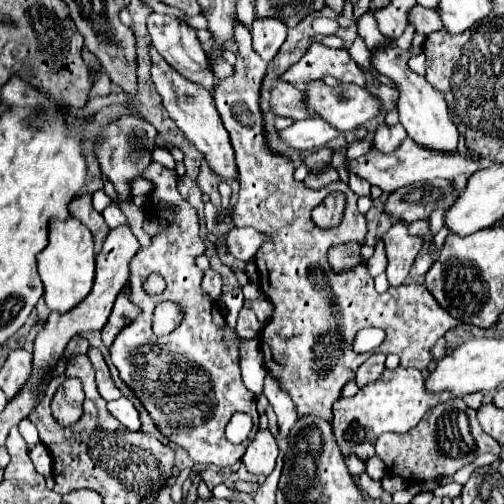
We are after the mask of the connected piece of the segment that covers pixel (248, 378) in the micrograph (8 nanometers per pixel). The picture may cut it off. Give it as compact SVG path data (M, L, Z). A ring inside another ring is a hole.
M239 337L239 365L241 365L241 377L249 391L253 391L257 397L263 393L263 355L259 349L259 339L241 339Z

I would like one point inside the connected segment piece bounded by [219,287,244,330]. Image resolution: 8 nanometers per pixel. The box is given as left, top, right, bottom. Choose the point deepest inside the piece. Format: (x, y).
(234, 299)

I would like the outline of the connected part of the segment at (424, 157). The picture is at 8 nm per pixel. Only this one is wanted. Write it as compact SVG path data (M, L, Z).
M405 139L403 145L389 153L383 155L381 151L369 151L367 155L363 155L361 159L353 161L351 165L347 165L349 173L357 173L359 177L367 179L371 185L381 187L381 191L395 191L397 187L405 187L411 183L419 183L419 181L431 181L437 177L443 179L455 179L457 175L473 175L475 171L479 171L483 167L483 161L475 161L473 157L465 157L459 151L455 151L453 155L443 155L441 151L429 151L427 147L421 147L419 143L413 143L413 139Z

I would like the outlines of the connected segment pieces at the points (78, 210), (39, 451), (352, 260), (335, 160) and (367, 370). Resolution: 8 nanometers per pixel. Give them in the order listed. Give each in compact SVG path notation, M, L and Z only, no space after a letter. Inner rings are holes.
M81 195L77 197L71 205L69 205L69 211L73 217L77 217L85 227L89 227L89 231L93 233L95 237L95 243L103 243L103 239L107 237L107 223L103 221L101 213L97 213L91 205L91 195Z
M43 443L29 445L29 457L31 457L35 469L37 469L43 477L51 477L51 475L53 475L53 457L51 457L49 449L47 449Z
M347 243L347 245L329 249L329 265L333 267L333 271L351 271L359 263L363 263L363 261L359 257L357 243Z
M333 152L330 163L337 170L340 180L347 183L349 174L345 169L345 155L342 155L340 152Z
M375 353L371 355L359 369L357 369L357 375L355 375L355 381L359 387L367 385L369 381L375 381L385 369L385 355L381 353Z

